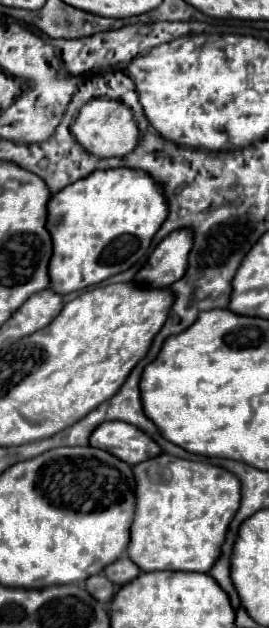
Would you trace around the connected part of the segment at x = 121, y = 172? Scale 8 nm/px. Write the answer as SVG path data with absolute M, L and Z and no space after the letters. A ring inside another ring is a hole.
M105 169L93 171L89 177L75 181L55 193L47 203L47 231L53 241L53 255L49 261L49 285L57 295L69 295L85 287L97 285L121 271L127 271L145 257L153 235L167 217L167 203L161 187L153 179L135 169Z

